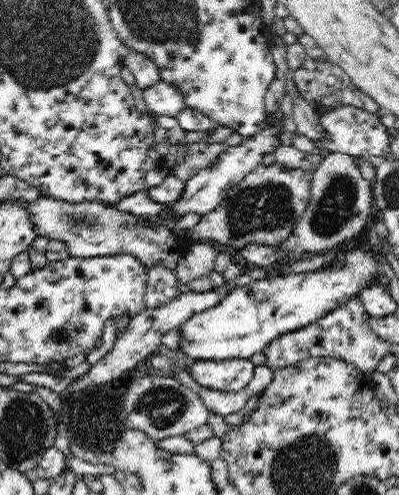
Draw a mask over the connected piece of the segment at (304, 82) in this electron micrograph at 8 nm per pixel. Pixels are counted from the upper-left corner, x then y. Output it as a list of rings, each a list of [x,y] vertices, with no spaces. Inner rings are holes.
[[[308,58],[302,67],[292,71],[289,77],[299,96],[314,107],[319,115],[326,113],[326,111],[332,111],[336,107],[342,107],[342,105],[351,105],[373,114],[377,114],[381,108],[375,101],[372,101],[371,97],[356,89],[350,76],[330,61],[316,62]]]

